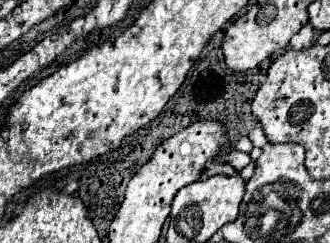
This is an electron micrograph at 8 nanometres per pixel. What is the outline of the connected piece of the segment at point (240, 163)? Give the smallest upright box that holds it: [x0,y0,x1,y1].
[221,150,251,170]

